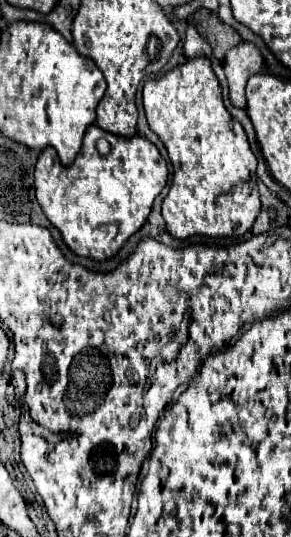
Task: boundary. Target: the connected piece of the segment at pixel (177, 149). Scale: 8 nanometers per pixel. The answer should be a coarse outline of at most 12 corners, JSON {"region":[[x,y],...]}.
{"region":[[208,58],[144,84],[166,228],[242,236],[256,158]]}

